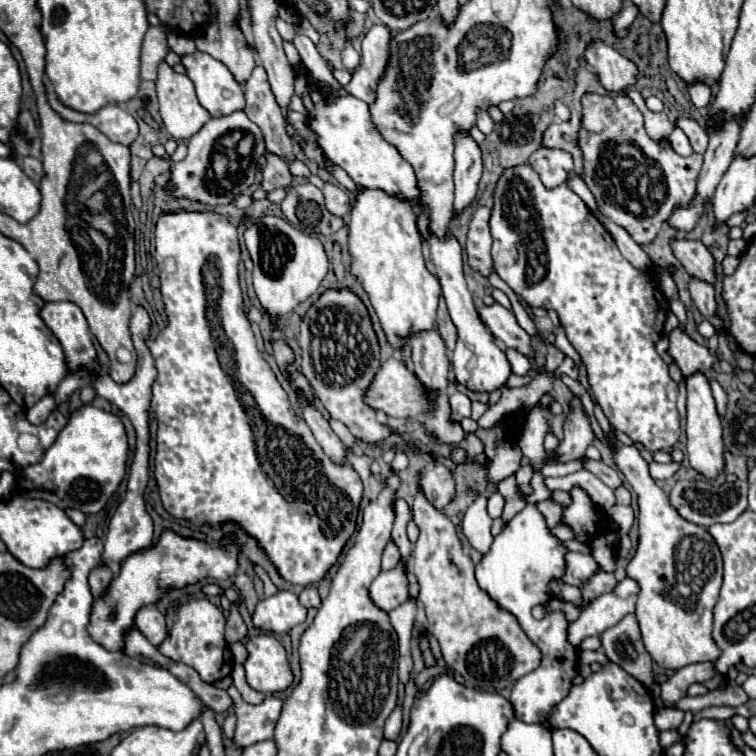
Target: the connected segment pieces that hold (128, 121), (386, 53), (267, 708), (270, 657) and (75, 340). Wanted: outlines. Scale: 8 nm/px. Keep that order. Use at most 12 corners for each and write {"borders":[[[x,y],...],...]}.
{"borders":[[[43,77],[53,111],[71,123],[89,123],[107,139],[131,145],[137,121],[117,105],[85,115],[59,103]],[[375,25],[363,39],[361,65],[345,87],[375,103],[383,79],[391,31]],[[231,685],[241,747],[273,739],[283,699],[249,705]],[[273,635],[245,643],[247,683],[261,693],[291,685],[285,647]],[[47,303],[41,319],[59,339],[67,371],[95,373],[97,351],[83,311]]]}

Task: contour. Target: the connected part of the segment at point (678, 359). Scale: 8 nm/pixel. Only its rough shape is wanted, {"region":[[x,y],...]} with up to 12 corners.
{"region":[[681,329],[671,331],[669,353],[685,377],[721,359]]}

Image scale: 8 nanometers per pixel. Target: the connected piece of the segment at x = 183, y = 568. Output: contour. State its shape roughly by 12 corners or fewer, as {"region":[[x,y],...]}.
{"region":[[163,531],[129,555],[87,631],[109,651],[169,587],[229,579],[233,541]]}

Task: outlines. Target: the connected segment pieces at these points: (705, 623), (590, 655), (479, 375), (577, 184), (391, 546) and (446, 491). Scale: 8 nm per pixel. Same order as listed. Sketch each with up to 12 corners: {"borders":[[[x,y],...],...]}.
{"borders":[[[637,447],[613,459],[639,501],[627,577],[661,669],[717,659],[719,547]],[[580,650],[579,664],[598,662],[607,664],[610,660],[601,651]],[[417,227],[459,331],[451,371],[471,391],[507,383],[511,365],[491,341],[463,277],[451,229]],[[579,175],[567,179],[575,191],[589,209],[597,209],[591,191]],[[393,541],[387,543],[381,569],[389,571],[401,561]],[[437,463],[421,473],[425,497],[443,511],[455,497],[455,479]]]}

